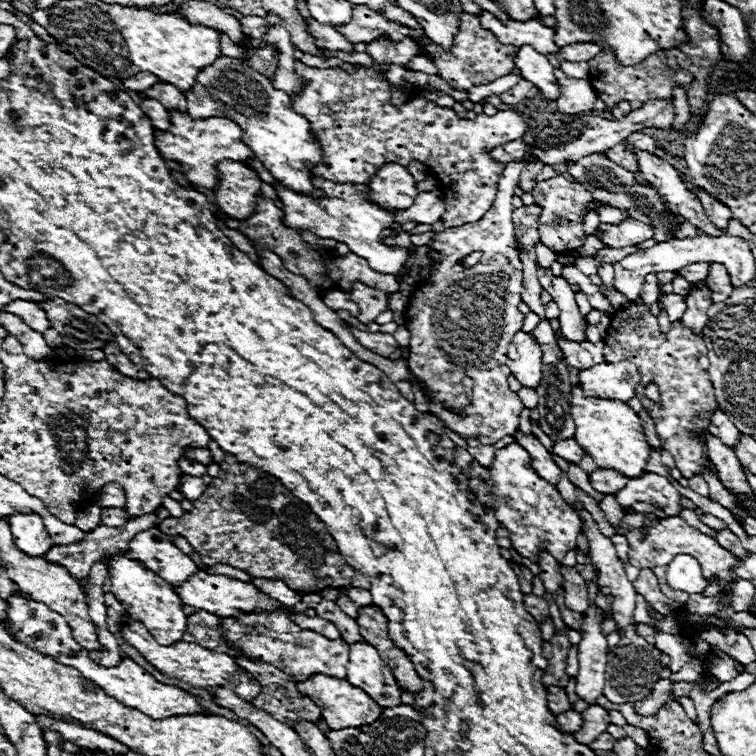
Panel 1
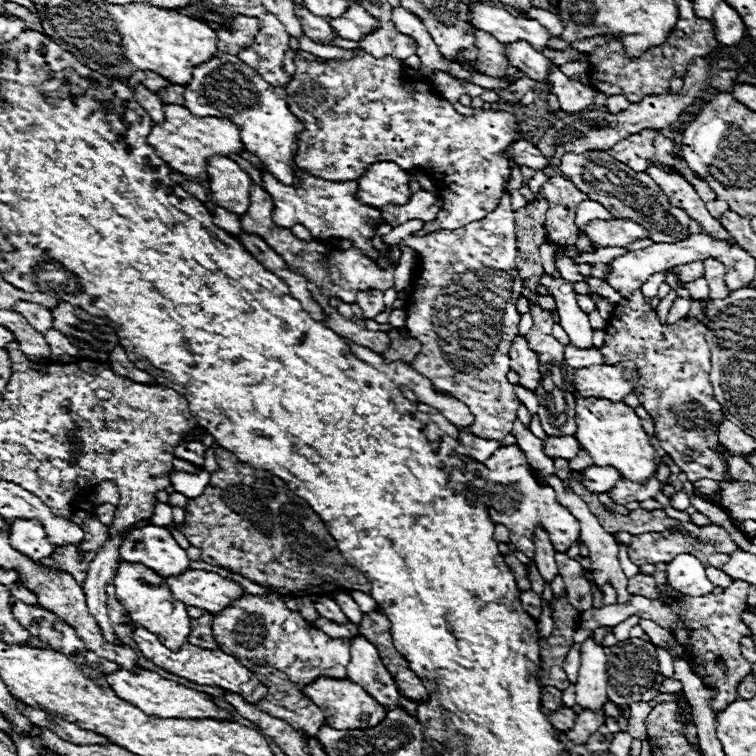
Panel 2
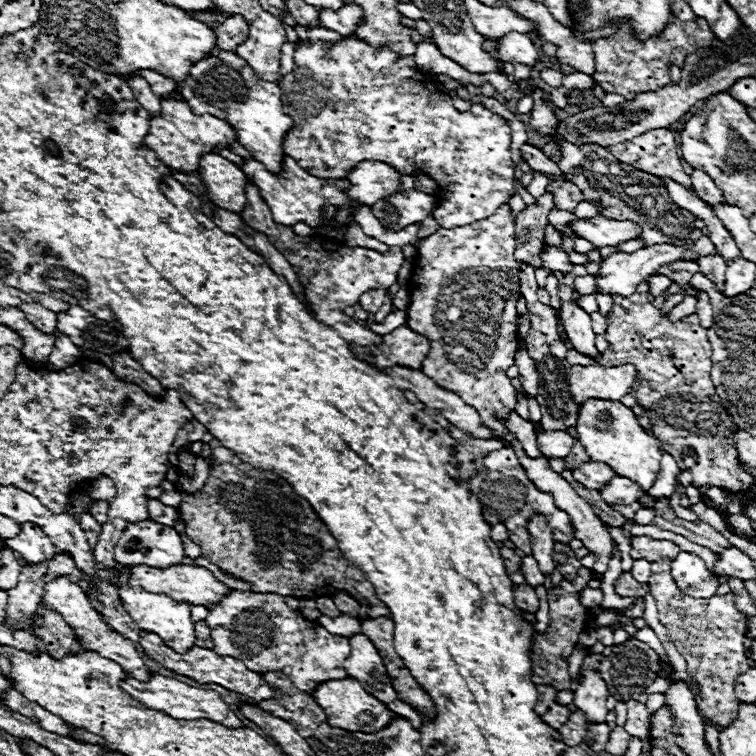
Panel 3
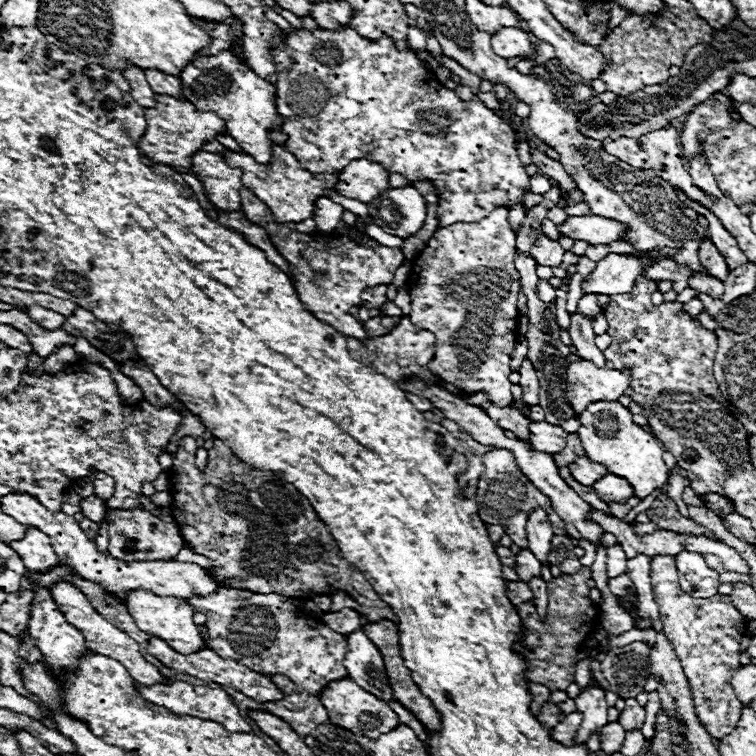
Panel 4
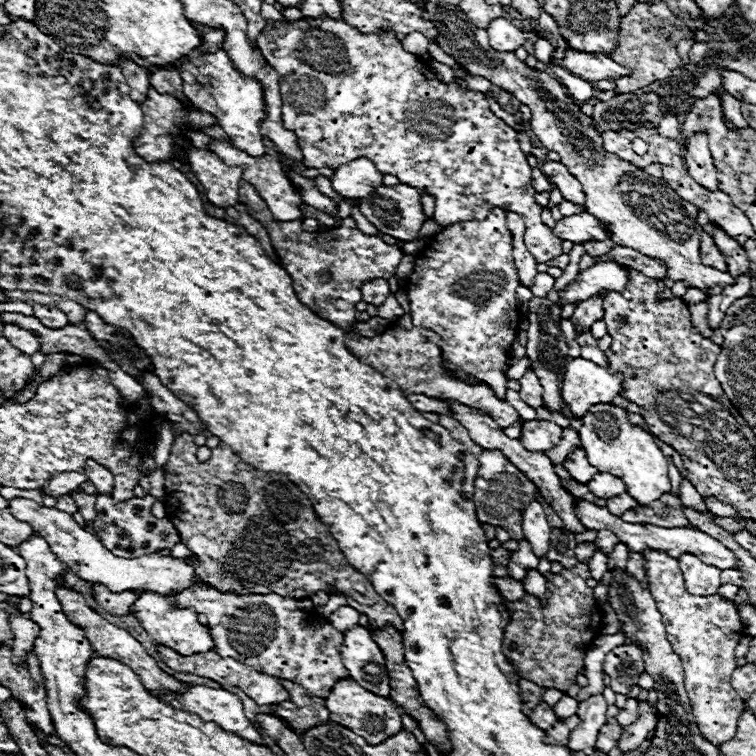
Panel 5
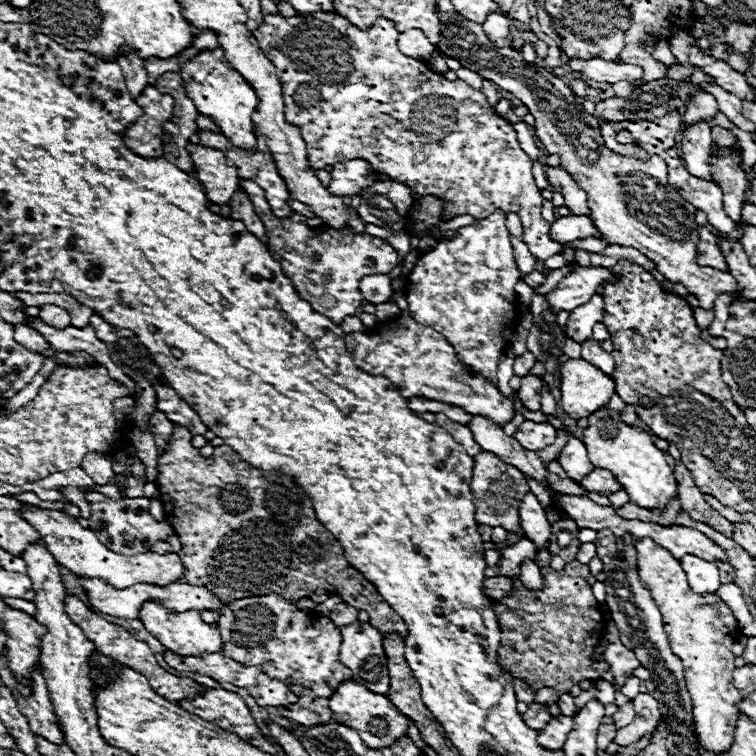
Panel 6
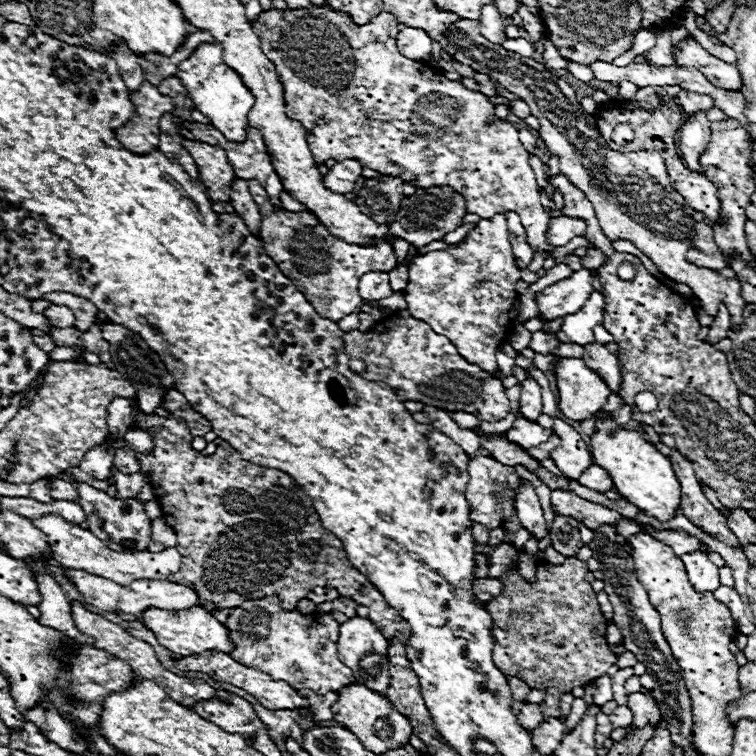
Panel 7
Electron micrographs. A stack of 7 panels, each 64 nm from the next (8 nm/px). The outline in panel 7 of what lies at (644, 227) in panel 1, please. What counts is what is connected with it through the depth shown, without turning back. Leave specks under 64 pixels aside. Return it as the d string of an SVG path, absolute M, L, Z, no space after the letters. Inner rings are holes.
M568 216L550 218L548 230L546 230L548 244L552 244L552 246L564 246L574 236L582 236L584 234L584 226L586 226L584 220L576 220L576 218L568 218Z

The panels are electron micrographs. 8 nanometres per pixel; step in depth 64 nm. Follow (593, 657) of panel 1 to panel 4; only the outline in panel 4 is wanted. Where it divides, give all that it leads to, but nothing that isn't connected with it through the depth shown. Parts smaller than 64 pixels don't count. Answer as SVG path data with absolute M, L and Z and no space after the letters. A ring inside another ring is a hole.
M588 688L574 700L576 700L576 708L584 716L580 730L576 732L576 738L574 738L574 746L584 746L592 732L608 724L608 716L606 716L608 704L604 700L604 688Z

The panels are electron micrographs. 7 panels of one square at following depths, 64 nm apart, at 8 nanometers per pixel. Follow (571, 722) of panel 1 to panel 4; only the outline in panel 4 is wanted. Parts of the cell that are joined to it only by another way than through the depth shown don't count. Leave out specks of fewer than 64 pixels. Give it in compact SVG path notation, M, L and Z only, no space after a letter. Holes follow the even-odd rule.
M546 702L546 704L540 708L540 714L538 714L536 718L540 718L540 724L542 724L542 726L552 728L552 726L556 726L556 722L560 722L564 716L560 714L560 710L558 710L556 704L548 704L548 702Z

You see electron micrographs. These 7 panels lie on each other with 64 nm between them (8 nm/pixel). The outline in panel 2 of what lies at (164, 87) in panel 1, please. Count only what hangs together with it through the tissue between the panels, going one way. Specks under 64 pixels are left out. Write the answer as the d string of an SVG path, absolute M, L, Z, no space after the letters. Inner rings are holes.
M170 84L168 88L162 88L158 92L158 96L164 104L184 104L182 94L184 94L184 86L178 86L178 84Z

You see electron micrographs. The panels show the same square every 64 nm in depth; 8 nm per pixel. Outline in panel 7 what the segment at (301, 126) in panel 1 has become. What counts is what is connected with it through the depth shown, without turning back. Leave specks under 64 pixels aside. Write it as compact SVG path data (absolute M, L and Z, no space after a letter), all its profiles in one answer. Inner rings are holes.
M202 42L188 60L184 60L178 66L176 78L180 78L180 84L188 90L188 98L194 102L196 110L200 110L212 126L216 126L226 138L232 138L232 142L244 142L246 140L246 126L248 126L248 112L254 106L254 96L244 86L240 76L222 62L222 44L214 42Z

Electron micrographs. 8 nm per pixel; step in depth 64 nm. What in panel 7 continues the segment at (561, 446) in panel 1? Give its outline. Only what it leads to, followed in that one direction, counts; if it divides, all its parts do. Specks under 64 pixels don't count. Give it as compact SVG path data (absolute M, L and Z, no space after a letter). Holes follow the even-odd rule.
M516 418L514 426L506 434L508 434L508 438L512 438L512 442L516 442L516 444L520 444L524 448L538 446L538 444L546 442L552 436L550 430L544 430L542 426L532 424L526 418Z

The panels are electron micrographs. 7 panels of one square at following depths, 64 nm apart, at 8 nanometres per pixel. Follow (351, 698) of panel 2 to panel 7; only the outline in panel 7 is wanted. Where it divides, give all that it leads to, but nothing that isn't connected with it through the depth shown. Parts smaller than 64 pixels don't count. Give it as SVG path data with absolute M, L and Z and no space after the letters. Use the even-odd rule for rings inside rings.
M360 684L344 686L344 690L338 690L338 694L340 694L338 702L332 704L334 720L344 724L348 730L352 730L360 738L364 748L368 748L376 754L384 754L392 748L396 750L396 746L404 746L410 742L412 726L410 726L408 718L402 716L384 696L380 696Z

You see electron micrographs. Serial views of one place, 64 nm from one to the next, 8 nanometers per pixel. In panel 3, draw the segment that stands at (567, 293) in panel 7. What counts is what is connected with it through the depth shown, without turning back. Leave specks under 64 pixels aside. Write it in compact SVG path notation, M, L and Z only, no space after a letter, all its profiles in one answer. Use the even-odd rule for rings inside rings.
M702 236L700 240L696 240L690 246L672 246L672 244L654 244L648 248L640 248L632 254L624 254L624 252L614 252L608 258L604 258L600 262L600 270L596 274L596 288L602 294L620 294L620 296L630 296L634 294L634 288L648 280L660 266L668 264L668 262L676 262L676 260L696 260L698 256L706 256L706 254L714 254L716 248L710 242L708 236Z

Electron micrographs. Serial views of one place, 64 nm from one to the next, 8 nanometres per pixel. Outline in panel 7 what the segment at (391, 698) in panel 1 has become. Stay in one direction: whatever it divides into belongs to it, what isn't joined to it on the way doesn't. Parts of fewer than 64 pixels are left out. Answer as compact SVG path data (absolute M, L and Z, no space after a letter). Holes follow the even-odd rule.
M350 618L348 622L340 624L340 636L338 636L338 654L340 662L344 662L354 674L356 682L362 686L368 686L370 690L384 692L390 684L388 674L388 640L378 632L378 628L368 618Z

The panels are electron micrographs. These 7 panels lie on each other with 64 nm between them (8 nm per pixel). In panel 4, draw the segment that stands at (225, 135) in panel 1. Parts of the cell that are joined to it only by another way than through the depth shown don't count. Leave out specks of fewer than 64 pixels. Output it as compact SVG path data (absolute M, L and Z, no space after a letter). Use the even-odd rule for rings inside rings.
M156 94L156 106L144 108L146 114L146 132L138 142L138 150L146 154L152 162L160 162L172 168L190 168L192 166L192 154L200 150L200 146L206 140L214 140L218 132L224 132L224 122L216 118L216 114L200 112L196 106L192 106L188 100L172 98L166 94Z

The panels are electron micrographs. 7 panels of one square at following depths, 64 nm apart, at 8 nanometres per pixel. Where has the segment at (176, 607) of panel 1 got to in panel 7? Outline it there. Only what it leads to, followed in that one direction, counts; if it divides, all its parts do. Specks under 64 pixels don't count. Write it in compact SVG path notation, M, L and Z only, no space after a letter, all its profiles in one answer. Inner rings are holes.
M192 606L188 610L144 610L142 614L142 622L148 626L148 630L152 630L158 638L158 642L172 650L172 654L176 656L192 656L192 654L202 654L204 650L224 650L224 652L232 652L234 644L230 640L230 630L218 622L210 612L206 612L202 606Z

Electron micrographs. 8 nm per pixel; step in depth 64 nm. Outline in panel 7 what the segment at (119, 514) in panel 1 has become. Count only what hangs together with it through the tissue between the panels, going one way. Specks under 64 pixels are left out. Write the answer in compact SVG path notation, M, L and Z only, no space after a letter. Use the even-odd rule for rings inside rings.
M52 478L50 480L50 494L54 500L70 500L70 502L78 502L78 492L76 488L60 478Z

